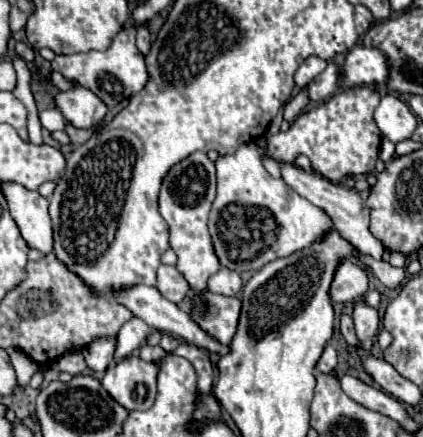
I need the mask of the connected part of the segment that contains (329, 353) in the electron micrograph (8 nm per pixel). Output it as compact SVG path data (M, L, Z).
M326 345L316 369L322 371L322 373L332 373L334 367L336 367L336 349L332 345Z

